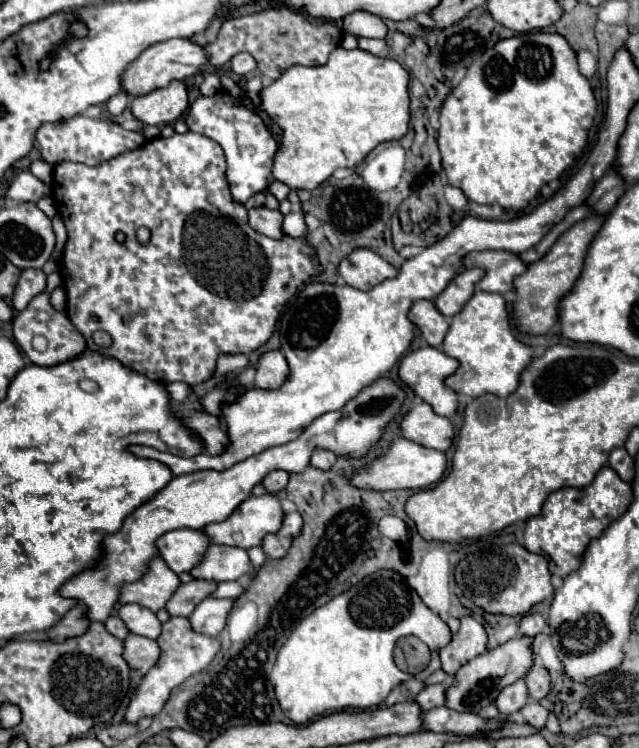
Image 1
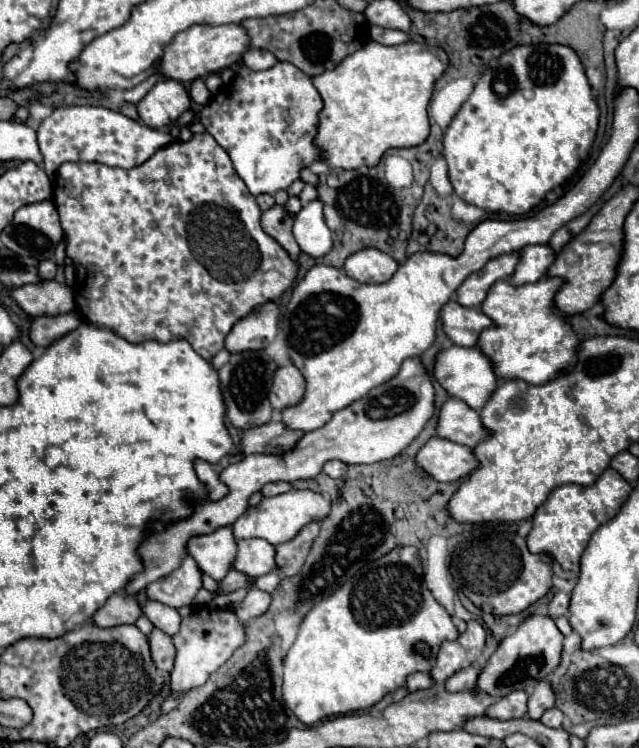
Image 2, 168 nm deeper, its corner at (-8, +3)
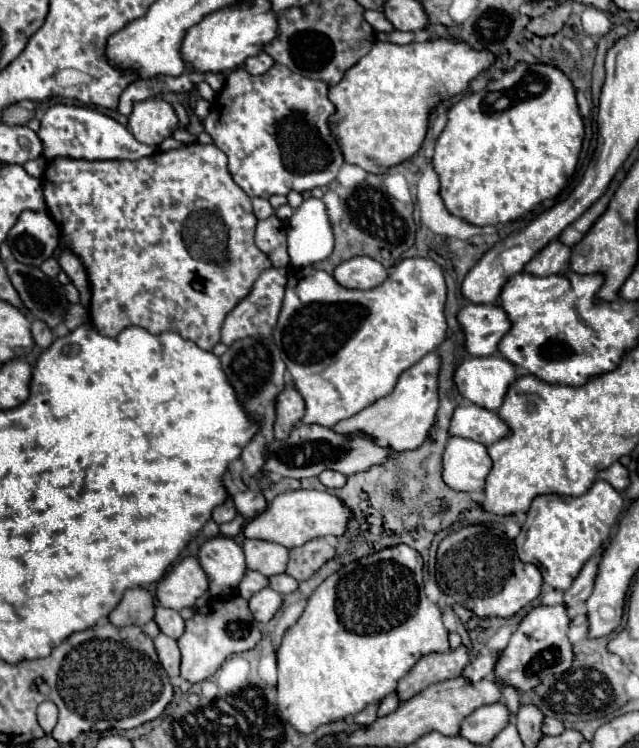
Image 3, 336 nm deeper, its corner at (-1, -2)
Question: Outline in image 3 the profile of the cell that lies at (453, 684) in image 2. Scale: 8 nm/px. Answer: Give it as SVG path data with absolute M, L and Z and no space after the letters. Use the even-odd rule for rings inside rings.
M497 651L497 653L489 653L489 655L479 655L477 659L473 659L473 661L465 667L463 675L465 675L469 681L473 681L473 683L481 681L483 677L493 675L493 663L497 663L497 655L501 655L501 653Z

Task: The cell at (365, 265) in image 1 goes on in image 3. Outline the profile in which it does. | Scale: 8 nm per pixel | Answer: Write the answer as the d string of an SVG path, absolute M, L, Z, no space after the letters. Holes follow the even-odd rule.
M353 257L335 267L333 277L345 289L373 289L387 279L383 265L371 257Z

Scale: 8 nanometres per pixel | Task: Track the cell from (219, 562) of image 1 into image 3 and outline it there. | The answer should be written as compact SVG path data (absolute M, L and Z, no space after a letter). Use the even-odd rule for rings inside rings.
M245 539L243 543L247 567L251 571L259 571L267 577L285 573L287 561L289 561L289 549L273 543L273 541L263 541L263 539Z

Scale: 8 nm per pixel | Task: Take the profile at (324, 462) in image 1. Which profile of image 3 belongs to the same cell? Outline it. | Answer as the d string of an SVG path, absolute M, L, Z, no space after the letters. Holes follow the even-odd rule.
M323 471L319 475L319 481L325 487L329 487L329 489L339 489L339 487L343 487L347 483L347 477L341 475L341 473L337 473L337 471Z

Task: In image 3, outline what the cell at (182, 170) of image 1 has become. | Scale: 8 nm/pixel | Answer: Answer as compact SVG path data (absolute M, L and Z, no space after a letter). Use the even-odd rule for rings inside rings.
M189 143L181 149L173 151L157 151L157 155L149 155L145 159L137 161L87 161L87 159L69 159L69 157L57 157L47 163L47 169L41 177L47 211L55 219L55 223L61 229L61 245L69 247L75 255L83 259L83 265L87 269L89 285L91 285L91 321L95 329L101 335L113 337L125 327L137 325L147 329L149 333L163 333L163 331L177 331L185 339L193 339L201 349L211 351L217 341L221 339L221 325L225 315L251 291L257 277L271 267L267 255L257 249L255 245L255 225L257 219L253 215L251 199L241 191L241 187L233 181L227 169L227 155L217 149L215 145L201 145L201 143ZM181 221L193 221L193 227L181 227Z

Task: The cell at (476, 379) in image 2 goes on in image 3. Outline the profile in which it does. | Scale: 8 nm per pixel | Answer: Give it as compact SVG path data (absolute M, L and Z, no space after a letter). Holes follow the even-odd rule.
M503 355L469 357L455 371L455 383L461 395L485 409L497 411L509 387L517 381L517 369Z

